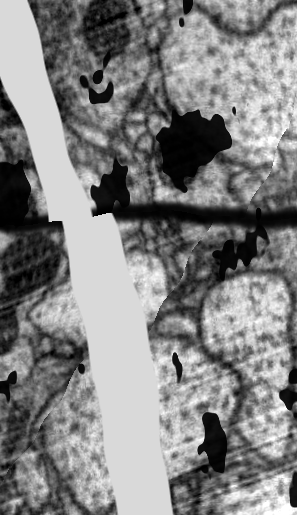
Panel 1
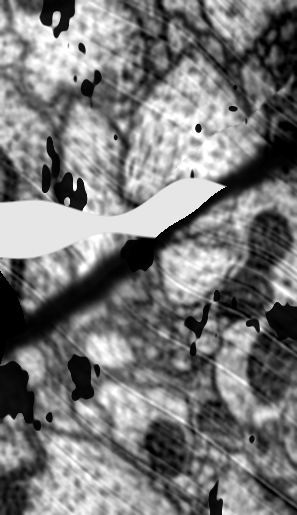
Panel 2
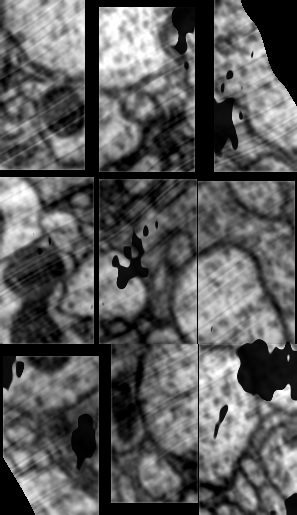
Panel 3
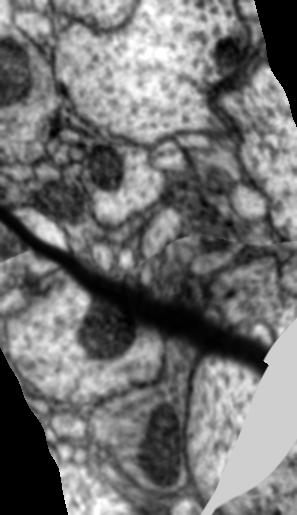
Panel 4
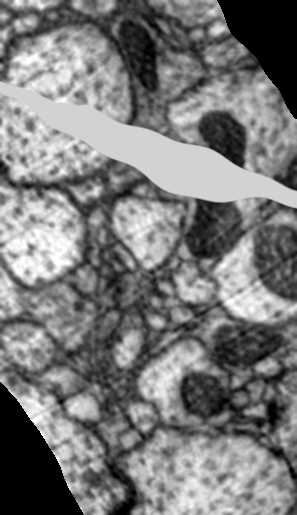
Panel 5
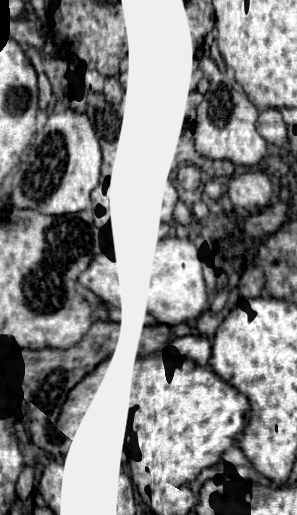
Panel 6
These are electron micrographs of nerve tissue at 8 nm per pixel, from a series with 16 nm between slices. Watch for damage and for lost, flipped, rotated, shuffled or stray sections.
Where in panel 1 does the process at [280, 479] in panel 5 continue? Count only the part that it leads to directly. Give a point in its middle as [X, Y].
[250, 96]

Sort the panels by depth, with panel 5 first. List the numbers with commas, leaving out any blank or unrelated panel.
5, 4, 6, 2, 3, 1

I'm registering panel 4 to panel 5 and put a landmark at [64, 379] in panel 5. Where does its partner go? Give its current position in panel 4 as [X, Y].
[259, 239]

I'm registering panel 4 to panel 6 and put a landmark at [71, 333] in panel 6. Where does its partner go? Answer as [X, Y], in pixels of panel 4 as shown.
[153, 361]

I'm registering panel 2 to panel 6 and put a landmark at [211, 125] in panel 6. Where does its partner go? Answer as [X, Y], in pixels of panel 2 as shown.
[174, 423]

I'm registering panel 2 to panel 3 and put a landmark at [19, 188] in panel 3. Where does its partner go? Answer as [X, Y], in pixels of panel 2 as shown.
[226, 389]

